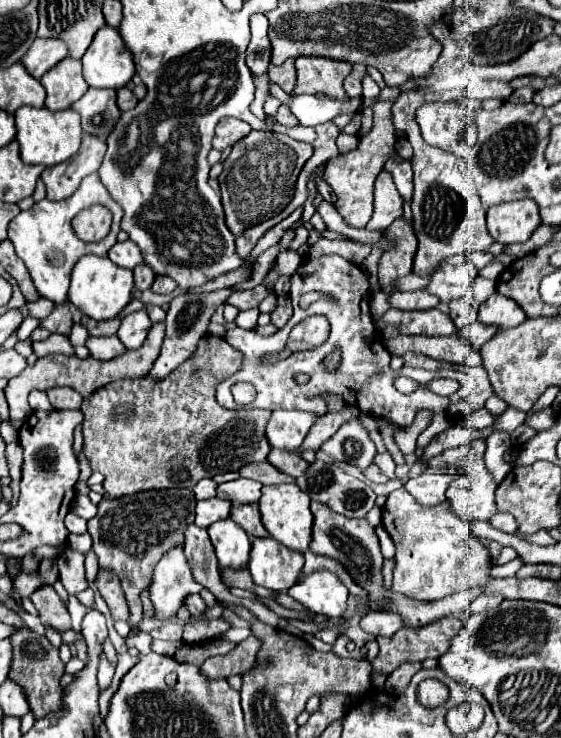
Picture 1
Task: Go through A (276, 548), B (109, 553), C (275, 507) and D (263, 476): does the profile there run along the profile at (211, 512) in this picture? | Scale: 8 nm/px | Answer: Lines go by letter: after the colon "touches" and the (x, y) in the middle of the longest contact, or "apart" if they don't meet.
A: apart
B: touches (194, 511)
C: apart
D: apart

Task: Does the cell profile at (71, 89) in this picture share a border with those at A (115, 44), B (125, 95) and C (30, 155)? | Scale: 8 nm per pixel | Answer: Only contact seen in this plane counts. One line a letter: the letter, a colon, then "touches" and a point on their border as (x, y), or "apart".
A: touches (82, 74)
B: apart
C: touches (56, 110)

